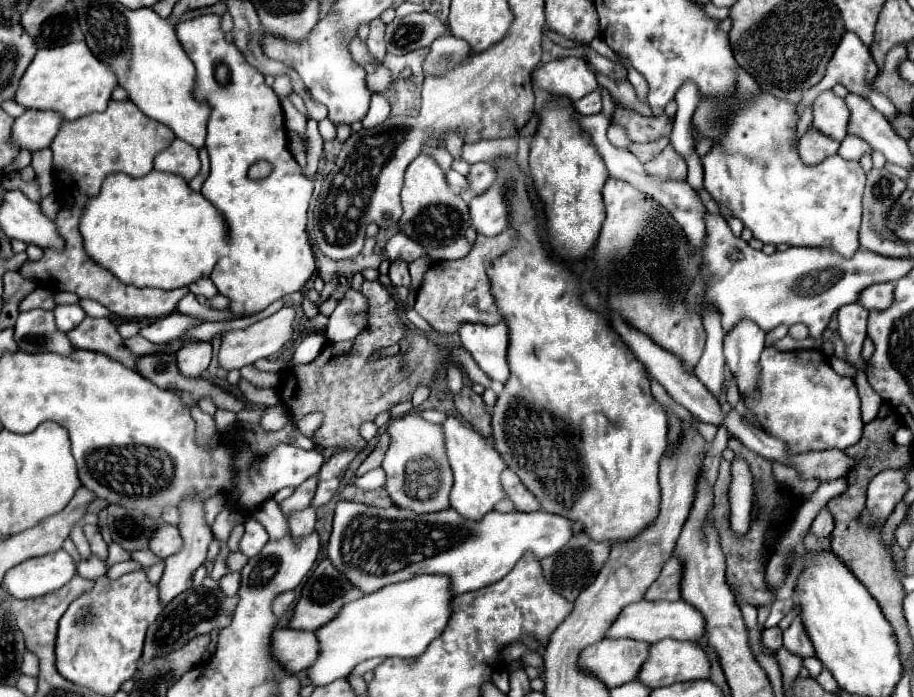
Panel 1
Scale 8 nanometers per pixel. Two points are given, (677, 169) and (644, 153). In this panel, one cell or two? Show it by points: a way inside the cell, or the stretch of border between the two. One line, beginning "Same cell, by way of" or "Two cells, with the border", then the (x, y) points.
Two cells, with the border (645, 164), (647, 162), (650, 162), (652, 159), (655, 159), (670, 144)

